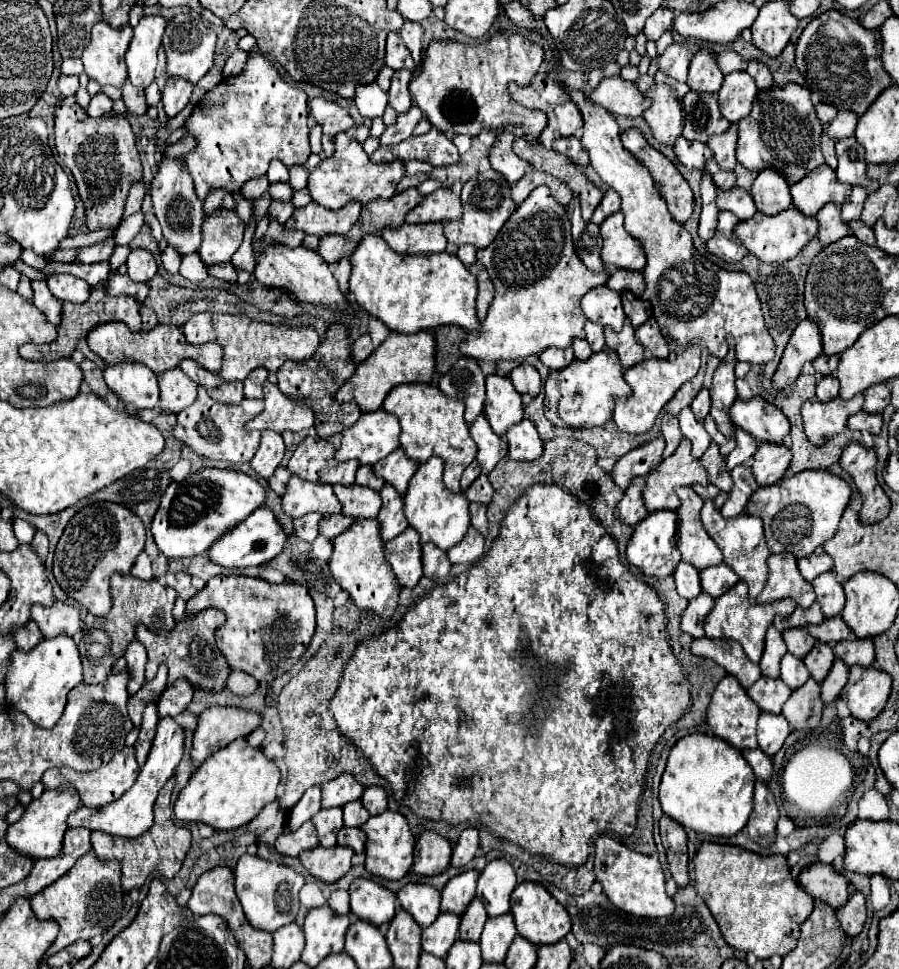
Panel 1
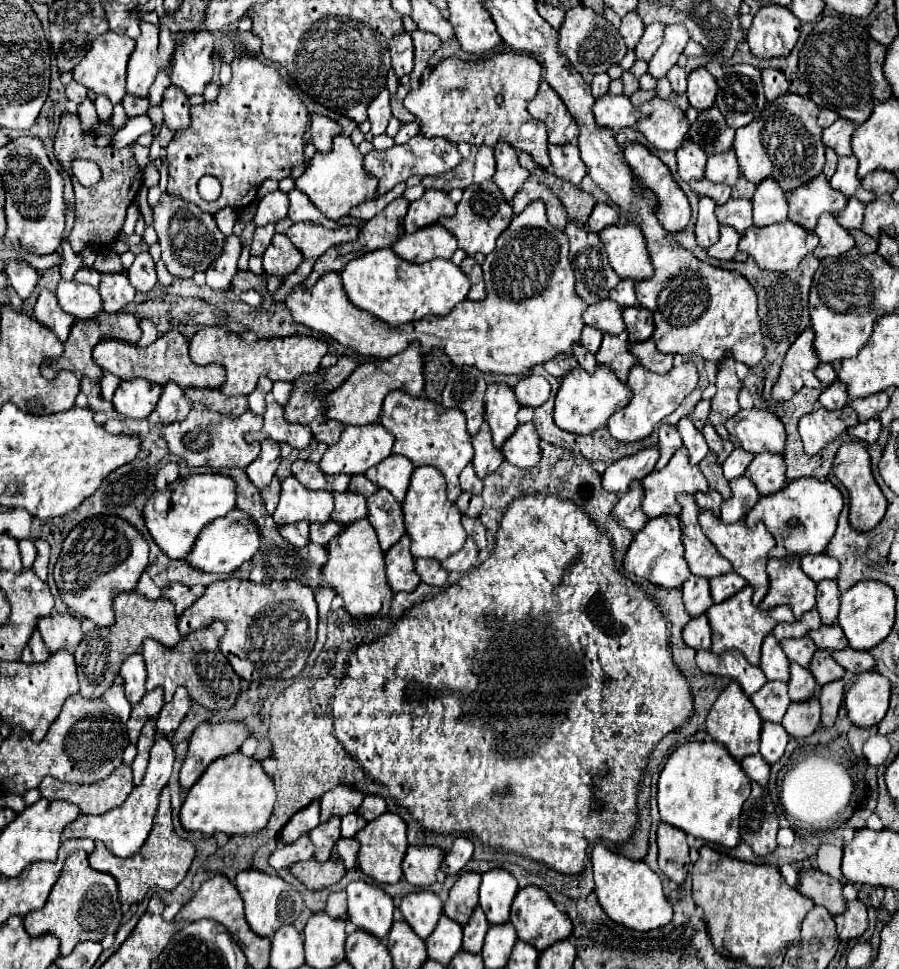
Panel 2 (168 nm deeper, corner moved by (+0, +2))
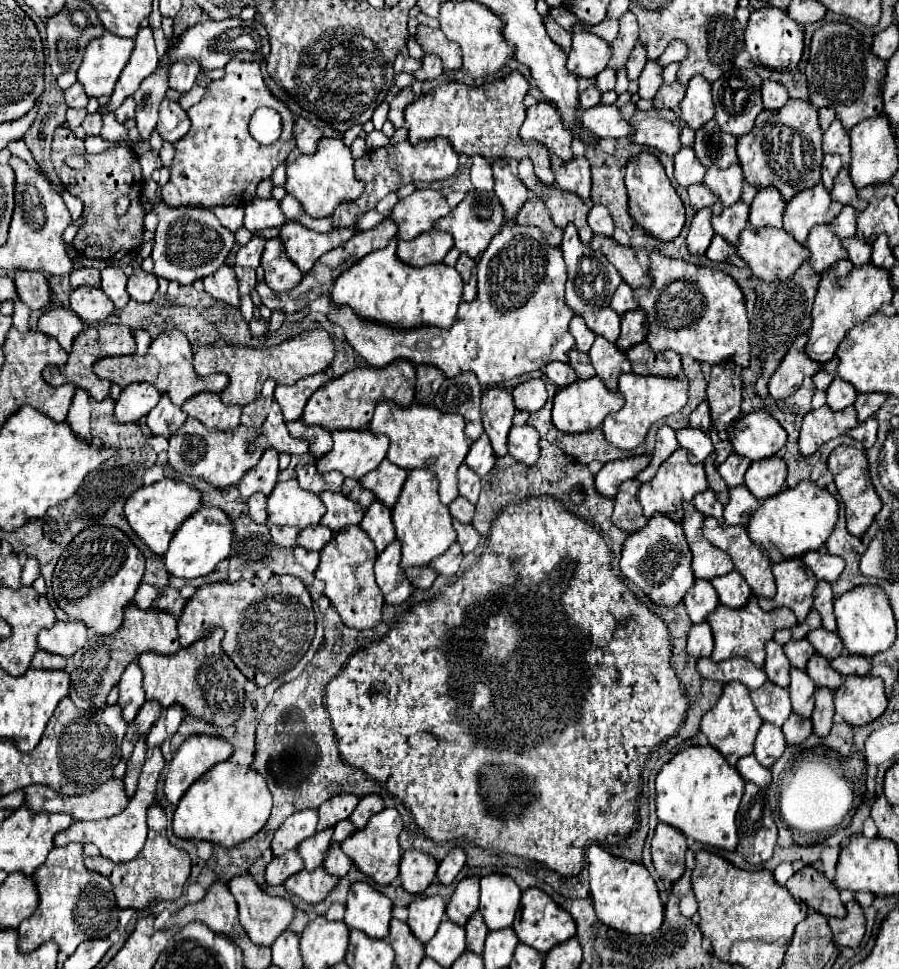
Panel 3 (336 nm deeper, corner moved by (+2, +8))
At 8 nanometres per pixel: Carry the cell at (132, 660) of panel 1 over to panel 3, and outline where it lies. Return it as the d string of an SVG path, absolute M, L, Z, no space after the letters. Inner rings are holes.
M132 661L120 677L120 697L118 697L118 705L122 707L122 715L128 723L136 717L136 711L142 707L144 701L146 697L142 687L142 671L138 661Z

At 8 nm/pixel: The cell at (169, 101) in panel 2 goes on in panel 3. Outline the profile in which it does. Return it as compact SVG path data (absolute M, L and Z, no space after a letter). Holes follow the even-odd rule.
M164 99L160 103L160 119L158 119L158 133L162 135L162 139L174 143L178 139L182 139L188 129L190 129L190 119L186 115L186 111L170 99Z

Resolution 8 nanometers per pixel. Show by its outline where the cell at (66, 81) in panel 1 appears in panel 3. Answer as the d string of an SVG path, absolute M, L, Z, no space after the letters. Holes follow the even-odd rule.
M76 81L70 89L66 89L66 103L68 107L86 107L88 103L88 95L84 93L84 87Z

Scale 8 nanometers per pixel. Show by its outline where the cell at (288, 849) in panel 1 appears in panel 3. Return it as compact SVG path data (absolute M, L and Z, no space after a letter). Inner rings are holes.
M296 849L288 851L282 857L274 857L268 867L266 867L266 883L268 885L278 885L284 883L290 875L298 873L304 869L304 861L300 859L300 853Z

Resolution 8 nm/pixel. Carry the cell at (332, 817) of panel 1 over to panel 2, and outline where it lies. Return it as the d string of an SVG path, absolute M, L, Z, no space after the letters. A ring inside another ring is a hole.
M334 817L328 821L328 825L318 825L318 829L310 831L310 841L314 843L316 851L314 851L314 859L318 863L328 861L332 847L336 845L336 841L340 839L340 819Z

